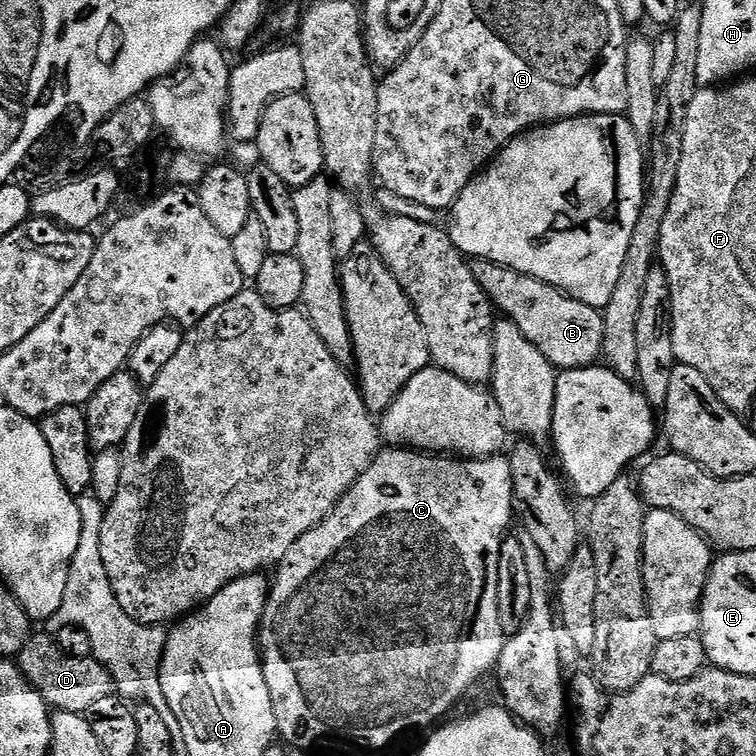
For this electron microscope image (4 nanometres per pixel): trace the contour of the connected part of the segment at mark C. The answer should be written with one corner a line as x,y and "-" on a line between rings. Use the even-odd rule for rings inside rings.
385,447
383,451
381,451
380,455
376,457
374,463
369,466
369,468
364,471
364,473
360,476
358,482
347,492
344,497
340,499
338,506
333,510
331,515
327,517
324,521
322,521
318,526
314,528
314,530
310,530
306,534
302,534
302,538
298,538
298,542
294,542
294,546
292,549
286,554
286,558
279,565
278,573
276,580
274,578
274,583
270,588
270,595
268,598
268,605
264,608
264,618
262,621
262,627
258,632
258,640
262,645
262,663
264,665
264,677
266,678
266,682
270,686
270,694
272,695
272,701
274,702
274,710
276,711
276,730
279,736
279,739
283,741
285,745
298,748
298,750
306,750
308,740
316,740
316,736
320,736
320,732
328,732
328,728
340,728
340,732
348,732
348,736
353,739
361,739
363,741
370,741
372,746
377,747
380,744
384,744
384,740
388,740
388,736
392,736
392,732
396,732
399,737
403,737
404,734
401,732
400,728
403,728
405,733
411,733
414,728
424,728
427,724
435,725
437,722
443,721
448,711
451,710
452,707
455,706
456,703
459,702
460,699
463,698
464,695
467,694
468,691
471,690
472,687
475,686
476,683
479,682
480,679
483,678
484,675
487,674
488,671
493,671
497,667
497,664
494,662
494,658
500,658
498,654
498,650
494,650
494,646
492,646
492,650
488,652
488,648
482,648
480,652
476,652
476,650
472,650
472,646
470,646
470,634
468,634
468,630
470,630
470,622
472,620
476,620
476,616
478,614
474,614
476,610
484,610
484,604
482,606
476,606
478,604
478,598
480,598
480,594
482,594
482,586
484,586
484,580
486,578
492,578
492,570
494,570
494,566
500,566
500,556
498,555
498,546
504,546
504,538
509,535
510,529
508,528
512,524
512,504
514,505
514,501
517,499
515,484
512,481
512,472
511,472
511,462
508,458
505,458
503,455
496,456
488,456
484,459
467,459
467,458
453,458
448,454
429,454
426,451
415,451
409,450
407,447
-
396,624
400,624
400,644
404,648
408,648
408,656
412,660
416,660
416,672
356,672
356,656
352,652
328,652
328,644
332,648
336,648
340,644
340,632
348,631
348,633
344,636
344,644
348,648
352,648
356,644
356,636
352,631
355,628
361,628
364,632
392,632
396,628

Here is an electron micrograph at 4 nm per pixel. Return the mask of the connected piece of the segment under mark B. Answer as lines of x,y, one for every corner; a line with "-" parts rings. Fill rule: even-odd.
476,260
472,264
472,273
478,278
482,290
493,305
499,311
501,308
504,311
503,315
519,326
522,334
526,334
526,338
530,338
530,342
534,342
542,350
542,354
546,354
546,358
557,370
591,368
599,361
596,359
601,359
604,350
604,314
601,309
586,306
586,302
578,302
573,296
563,292
561,288
555,288
541,280
523,276
513,268
507,268
489,260

